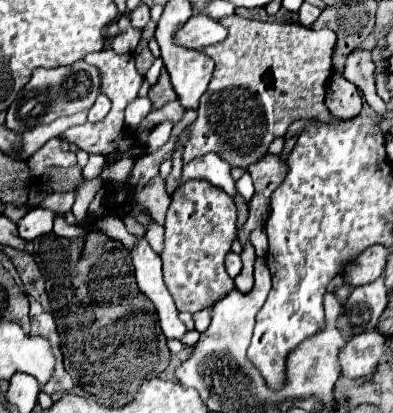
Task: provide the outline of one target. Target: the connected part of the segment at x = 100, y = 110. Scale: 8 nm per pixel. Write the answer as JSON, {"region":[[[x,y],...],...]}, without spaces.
{"region":[[[99,94],[97,100],[95,100],[95,104],[93,104],[91,110],[89,110],[89,120],[91,120],[91,122],[103,120],[103,118],[107,116],[107,112],[109,112],[109,106],[111,106],[109,98],[107,98],[105,94]]]}

